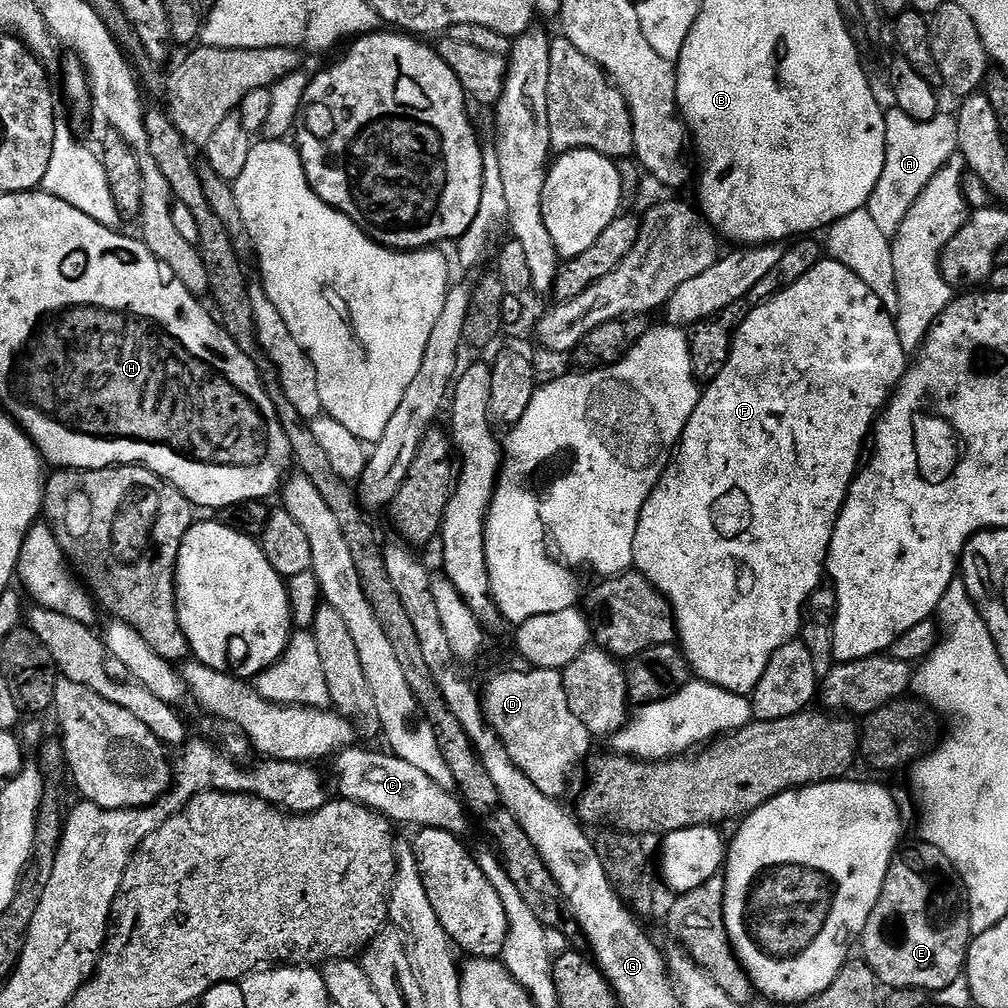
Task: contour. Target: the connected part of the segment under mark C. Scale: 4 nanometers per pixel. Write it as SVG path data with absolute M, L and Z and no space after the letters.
M353 746L344 752L337 752L334 757L339 799L352 800L355 804L371 808L397 825L416 824L417 829L441 828L447 832L464 834L470 816L465 801L455 791L443 788L429 775L398 756L384 750L367 752L360 747Z

